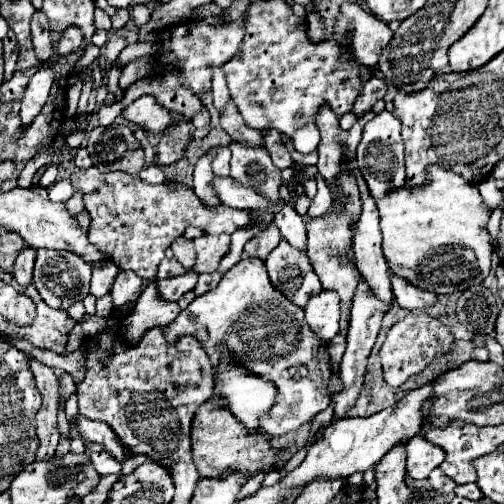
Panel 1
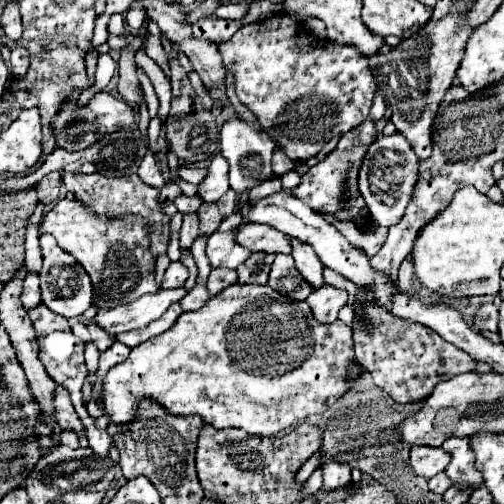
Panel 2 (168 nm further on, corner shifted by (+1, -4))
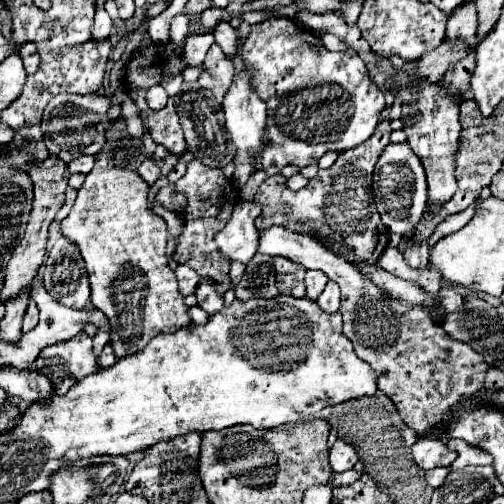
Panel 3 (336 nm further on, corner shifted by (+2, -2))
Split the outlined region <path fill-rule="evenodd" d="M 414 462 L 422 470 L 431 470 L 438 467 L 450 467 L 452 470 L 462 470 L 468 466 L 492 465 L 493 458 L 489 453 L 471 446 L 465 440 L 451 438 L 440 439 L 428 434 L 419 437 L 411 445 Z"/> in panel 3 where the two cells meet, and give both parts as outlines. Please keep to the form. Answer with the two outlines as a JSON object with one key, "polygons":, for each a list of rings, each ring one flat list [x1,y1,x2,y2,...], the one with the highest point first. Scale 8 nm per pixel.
{"polygons":[[[428,434,419,437,411,445,411,452,414,462,422,470,431,470,438,467,450,467,457,459,454,450,449,450,446,440]],[[451,438,446,440,446,444,449,450,454,450,457,454,457,459,451,463,450,471,462,470,468,466,492,465,493,463,493,458,490,457,489,453,469,445,465,440]]]}

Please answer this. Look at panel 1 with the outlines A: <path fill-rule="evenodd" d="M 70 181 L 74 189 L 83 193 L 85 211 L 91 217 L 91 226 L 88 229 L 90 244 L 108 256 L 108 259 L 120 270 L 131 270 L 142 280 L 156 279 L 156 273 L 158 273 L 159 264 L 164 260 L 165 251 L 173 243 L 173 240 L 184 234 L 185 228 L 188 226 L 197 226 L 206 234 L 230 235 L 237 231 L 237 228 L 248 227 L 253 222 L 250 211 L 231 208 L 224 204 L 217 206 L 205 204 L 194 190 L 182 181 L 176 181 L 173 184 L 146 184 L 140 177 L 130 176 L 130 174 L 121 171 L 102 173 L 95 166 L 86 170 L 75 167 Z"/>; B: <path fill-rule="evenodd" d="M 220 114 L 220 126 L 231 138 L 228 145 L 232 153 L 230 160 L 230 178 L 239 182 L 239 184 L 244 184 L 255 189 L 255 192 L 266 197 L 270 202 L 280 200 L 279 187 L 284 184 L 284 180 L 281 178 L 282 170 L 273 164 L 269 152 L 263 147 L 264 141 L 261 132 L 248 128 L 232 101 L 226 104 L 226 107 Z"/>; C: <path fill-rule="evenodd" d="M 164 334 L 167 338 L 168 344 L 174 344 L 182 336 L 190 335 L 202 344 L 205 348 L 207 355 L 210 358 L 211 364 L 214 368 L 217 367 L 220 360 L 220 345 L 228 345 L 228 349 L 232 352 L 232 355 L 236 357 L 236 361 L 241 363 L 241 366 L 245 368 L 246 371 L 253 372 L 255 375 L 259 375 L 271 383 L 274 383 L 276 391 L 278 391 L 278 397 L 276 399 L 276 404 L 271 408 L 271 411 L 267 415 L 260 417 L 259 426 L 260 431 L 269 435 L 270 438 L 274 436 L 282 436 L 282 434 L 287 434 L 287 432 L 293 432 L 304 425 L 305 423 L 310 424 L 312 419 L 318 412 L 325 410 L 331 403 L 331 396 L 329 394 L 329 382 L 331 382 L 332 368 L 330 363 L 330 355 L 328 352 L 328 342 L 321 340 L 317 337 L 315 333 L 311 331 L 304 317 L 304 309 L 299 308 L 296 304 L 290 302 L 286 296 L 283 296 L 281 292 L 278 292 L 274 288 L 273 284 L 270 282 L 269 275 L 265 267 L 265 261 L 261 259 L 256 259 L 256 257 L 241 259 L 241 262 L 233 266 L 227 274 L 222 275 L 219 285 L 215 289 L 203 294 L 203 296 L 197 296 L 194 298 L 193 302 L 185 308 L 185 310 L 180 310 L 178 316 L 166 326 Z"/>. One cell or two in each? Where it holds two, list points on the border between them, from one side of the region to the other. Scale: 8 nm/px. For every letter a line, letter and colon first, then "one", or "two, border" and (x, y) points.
A: one
B: two, border (231, 140), (247, 144), (262, 146)
C: one

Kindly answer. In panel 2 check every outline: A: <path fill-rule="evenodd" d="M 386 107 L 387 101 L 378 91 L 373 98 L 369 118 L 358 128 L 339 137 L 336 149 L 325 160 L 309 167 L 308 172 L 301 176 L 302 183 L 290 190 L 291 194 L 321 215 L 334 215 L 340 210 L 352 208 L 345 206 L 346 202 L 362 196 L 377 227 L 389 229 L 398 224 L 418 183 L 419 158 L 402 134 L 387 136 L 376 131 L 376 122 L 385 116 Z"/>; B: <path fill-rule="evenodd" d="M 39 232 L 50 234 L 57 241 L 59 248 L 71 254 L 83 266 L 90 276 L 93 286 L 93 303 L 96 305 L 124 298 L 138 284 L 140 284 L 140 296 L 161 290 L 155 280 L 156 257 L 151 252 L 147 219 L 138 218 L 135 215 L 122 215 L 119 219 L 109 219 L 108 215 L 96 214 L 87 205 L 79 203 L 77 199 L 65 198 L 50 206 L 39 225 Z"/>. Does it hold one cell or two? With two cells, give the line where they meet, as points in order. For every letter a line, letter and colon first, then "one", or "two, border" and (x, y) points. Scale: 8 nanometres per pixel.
A: two, border (379, 133), (366, 149), (359, 167), (357, 183), (358, 190), (362, 195)
B: one

